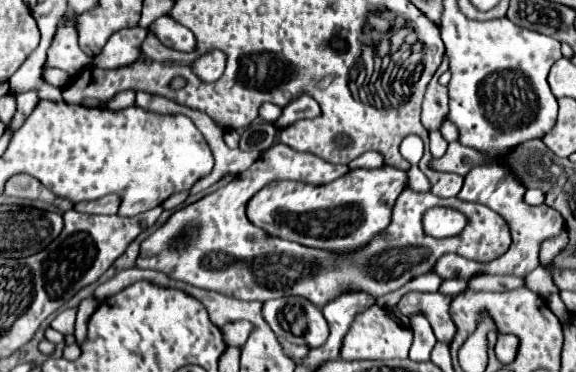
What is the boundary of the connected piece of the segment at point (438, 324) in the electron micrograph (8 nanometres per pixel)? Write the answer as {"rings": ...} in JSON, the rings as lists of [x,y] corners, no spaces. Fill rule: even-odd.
{"rings":[[[405,293],[397,303],[397,311],[401,315],[411,315],[417,311],[427,315],[437,341],[451,343],[455,335],[455,325],[449,315],[449,303],[451,297],[441,293]]]}

